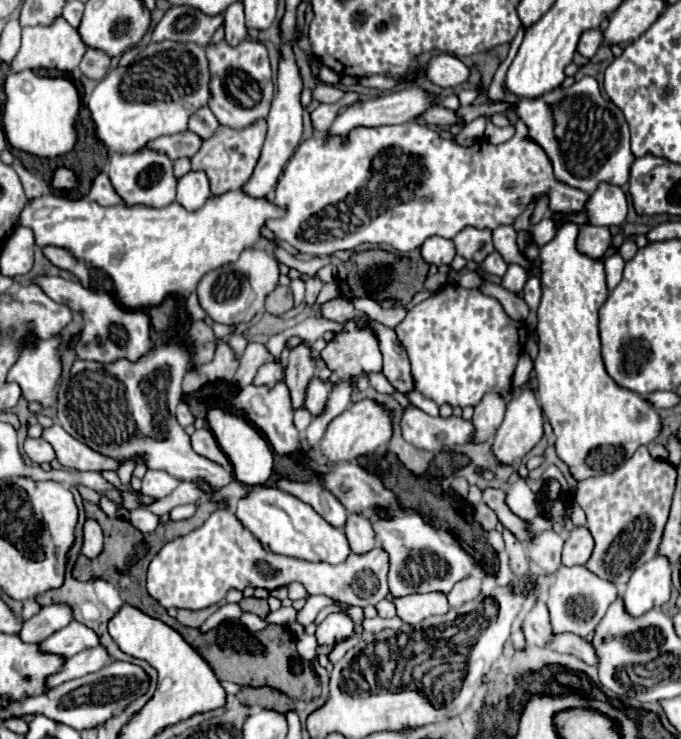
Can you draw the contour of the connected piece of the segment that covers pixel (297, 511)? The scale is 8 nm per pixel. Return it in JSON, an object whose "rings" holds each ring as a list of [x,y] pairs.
{"rings":[[[250,487],[250,495],[240,499],[236,505],[238,519],[274,553],[304,559],[304,561],[324,561],[324,563],[344,563],[350,555],[350,545],[342,529],[326,523],[308,503],[296,499],[294,495],[276,487]]]}

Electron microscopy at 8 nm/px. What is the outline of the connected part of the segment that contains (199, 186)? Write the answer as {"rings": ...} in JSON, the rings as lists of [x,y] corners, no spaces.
{"rings":[[[190,171],[178,181],[178,197],[176,197],[176,201],[184,209],[196,211],[206,203],[208,197],[210,197],[210,185],[208,185],[208,179],[206,179],[204,173]]]}

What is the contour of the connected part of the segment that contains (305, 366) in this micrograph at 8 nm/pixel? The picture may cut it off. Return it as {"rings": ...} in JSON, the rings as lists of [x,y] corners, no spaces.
{"rings":[[[300,345],[288,355],[288,373],[286,385],[292,399],[292,409],[304,407],[304,391],[308,389],[310,379],[314,377],[314,361],[310,357],[310,349]]]}

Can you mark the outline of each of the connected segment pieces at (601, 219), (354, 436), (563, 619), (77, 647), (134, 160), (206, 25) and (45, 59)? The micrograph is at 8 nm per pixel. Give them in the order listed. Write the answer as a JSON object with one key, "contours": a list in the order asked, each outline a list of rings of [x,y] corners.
{"contours":[[[[598,183],[596,191],[586,201],[586,213],[594,225],[622,225],[626,219],[628,201],[620,187],[610,183]]],[[[364,399],[364,401],[354,403],[352,407],[348,407],[344,413],[340,413],[336,419],[332,419],[328,423],[328,429],[320,441],[320,449],[328,463],[352,461],[352,459],[358,459],[360,455],[368,455],[372,451],[384,451],[390,437],[392,437],[390,415],[374,401]]],[[[562,565],[554,573],[554,583],[548,593],[548,613],[550,613],[552,633],[554,635],[574,633],[580,637],[588,637],[596,629],[596,625],[600,623],[600,619],[604,617],[604,613],[608,611],[608,607],[614,603],[616,597],[618,597],[616,587],[596,577],[586,567],[564,567]]],[[[72,621],[64,629],[52,633],[48,639],[44,639],[38,647],[40,647],[40,653],[72,657],[84,649],[96,647],[98,643],[100,643],[98,635],[92,629],[88,629],[86,625],[82,625],[78,621]]],[[[142,149],[138,153],[130,155],[112,155],[108,165],[108,177],[112,181],[112,187],[116,187],[116,193],[120,199],[124,199],[124,205],[146,205],[146,207],[166,207],[166,195],[176,195],[176,179],[172,175],[172,161],[156,151]]],[[[170,7],[152,33],[152,41],[192,41],[196,45],[206,45],[214,31],[222,25],[224,15],[204,15],[194,7]]],[[[56,17],[50,25],[34,25],[34,27],[22,29],[22,47],[12,59],[10,67],[16,73],[24,69],[40,69],[40,67],[72,73],[78,67],[84,53],[86,53],[86,45],[82,43],[78,31],[64,17]]]]}

